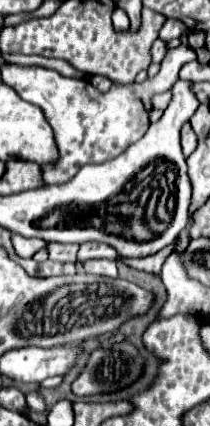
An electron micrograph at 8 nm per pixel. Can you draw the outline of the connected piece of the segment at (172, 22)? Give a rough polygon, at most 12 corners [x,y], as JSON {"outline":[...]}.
{"outline":[[166,19],[160,39],[170,41],[188,33],[178,19]]}

